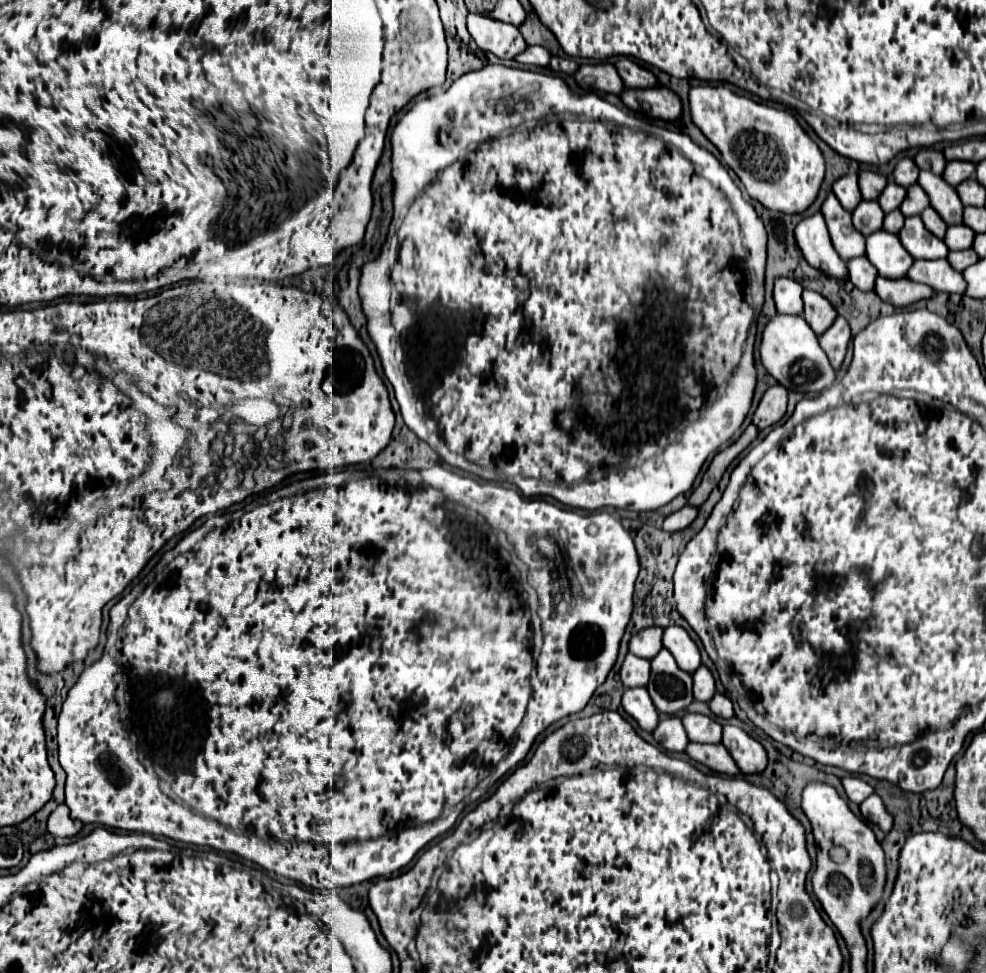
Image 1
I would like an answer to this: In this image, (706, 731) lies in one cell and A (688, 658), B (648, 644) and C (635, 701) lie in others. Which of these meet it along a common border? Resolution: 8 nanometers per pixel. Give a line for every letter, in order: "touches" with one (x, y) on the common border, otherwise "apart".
A: apart
B: apart
C: apart

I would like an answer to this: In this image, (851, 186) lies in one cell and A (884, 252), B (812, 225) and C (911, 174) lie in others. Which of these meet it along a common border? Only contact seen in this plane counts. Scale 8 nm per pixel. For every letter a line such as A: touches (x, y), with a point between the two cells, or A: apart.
A: apart
B: apart
C: apart

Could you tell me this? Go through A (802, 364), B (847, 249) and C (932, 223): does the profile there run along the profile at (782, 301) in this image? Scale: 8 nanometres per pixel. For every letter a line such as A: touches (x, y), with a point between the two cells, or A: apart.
A: touches (789, 313)
B: apart
C: apart

